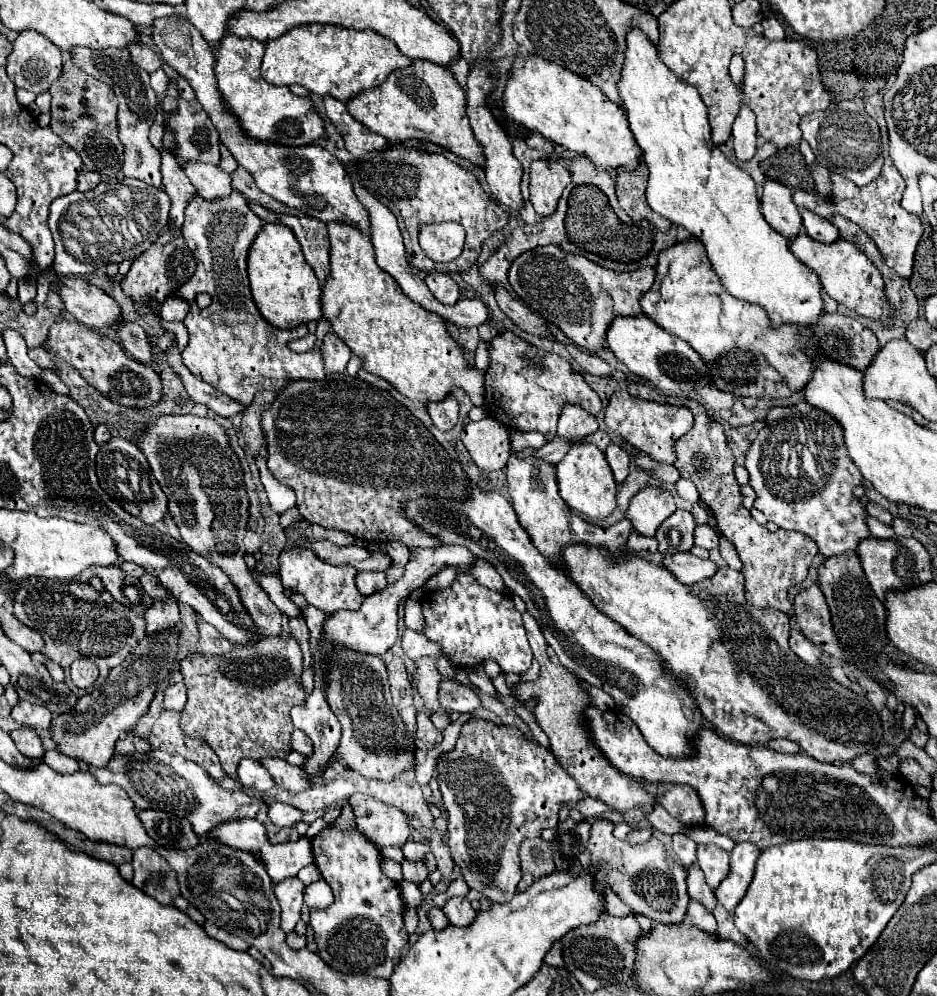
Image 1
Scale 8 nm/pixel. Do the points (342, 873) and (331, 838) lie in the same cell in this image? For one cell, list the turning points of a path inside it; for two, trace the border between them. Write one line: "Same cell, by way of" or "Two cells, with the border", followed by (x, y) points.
Same cell, by way of (343, 873), (345, 860), (336, 853)

